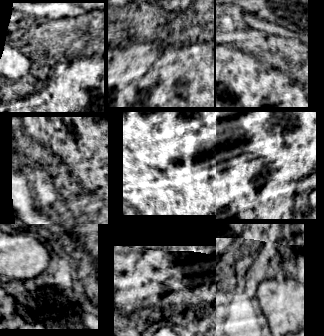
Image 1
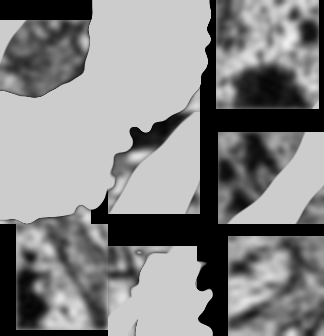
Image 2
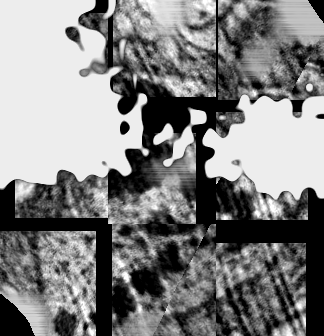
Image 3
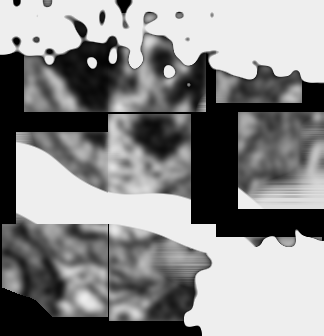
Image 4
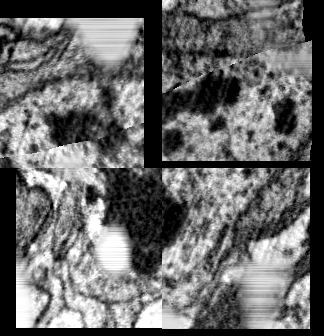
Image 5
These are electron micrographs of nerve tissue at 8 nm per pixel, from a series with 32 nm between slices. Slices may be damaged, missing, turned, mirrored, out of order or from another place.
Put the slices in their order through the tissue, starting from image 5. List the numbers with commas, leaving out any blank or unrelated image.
5, 4, 2, 3, 1

